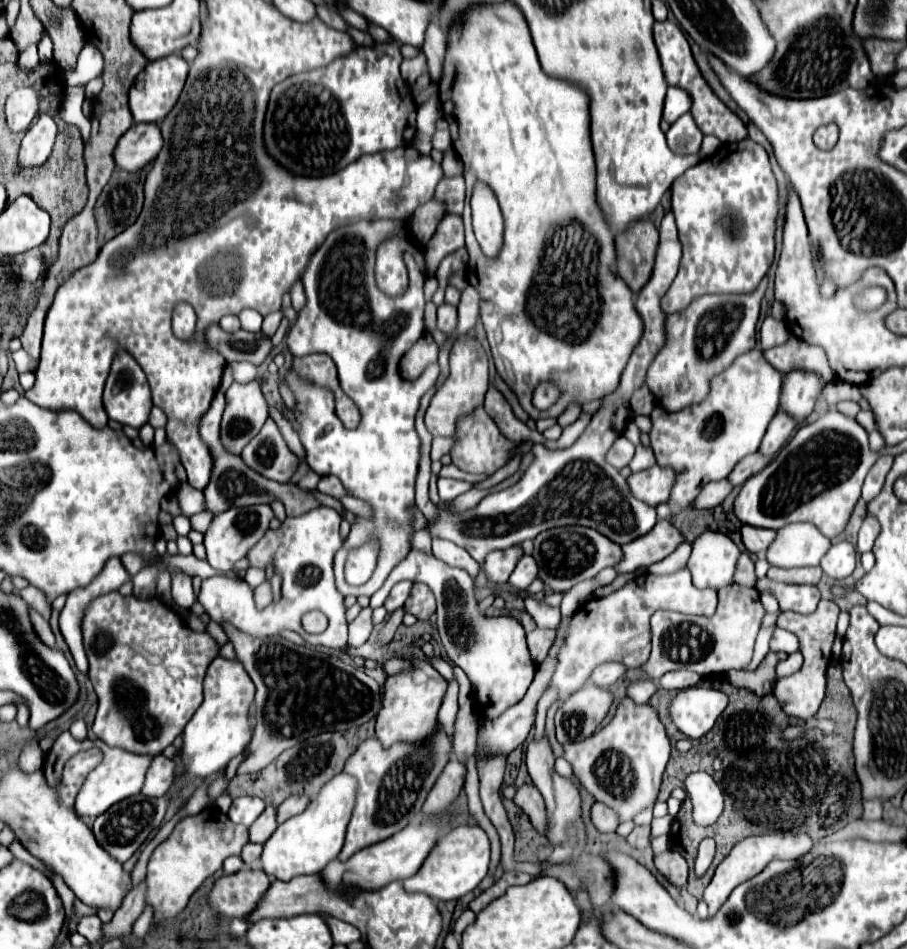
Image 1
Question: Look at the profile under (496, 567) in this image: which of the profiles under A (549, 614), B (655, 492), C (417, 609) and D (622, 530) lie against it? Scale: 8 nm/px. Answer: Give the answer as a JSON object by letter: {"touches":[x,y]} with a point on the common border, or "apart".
{"A":"apart","B":"apart","C":"apart","D":{"touches":[498,549]}}

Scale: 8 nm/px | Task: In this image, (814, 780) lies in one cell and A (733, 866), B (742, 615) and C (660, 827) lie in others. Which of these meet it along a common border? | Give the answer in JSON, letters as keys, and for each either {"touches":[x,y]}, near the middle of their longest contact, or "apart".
{"A":{"touches":[749,836]},"B":{"touches":[715,674]},"C":{"touches":[671,825]}}

